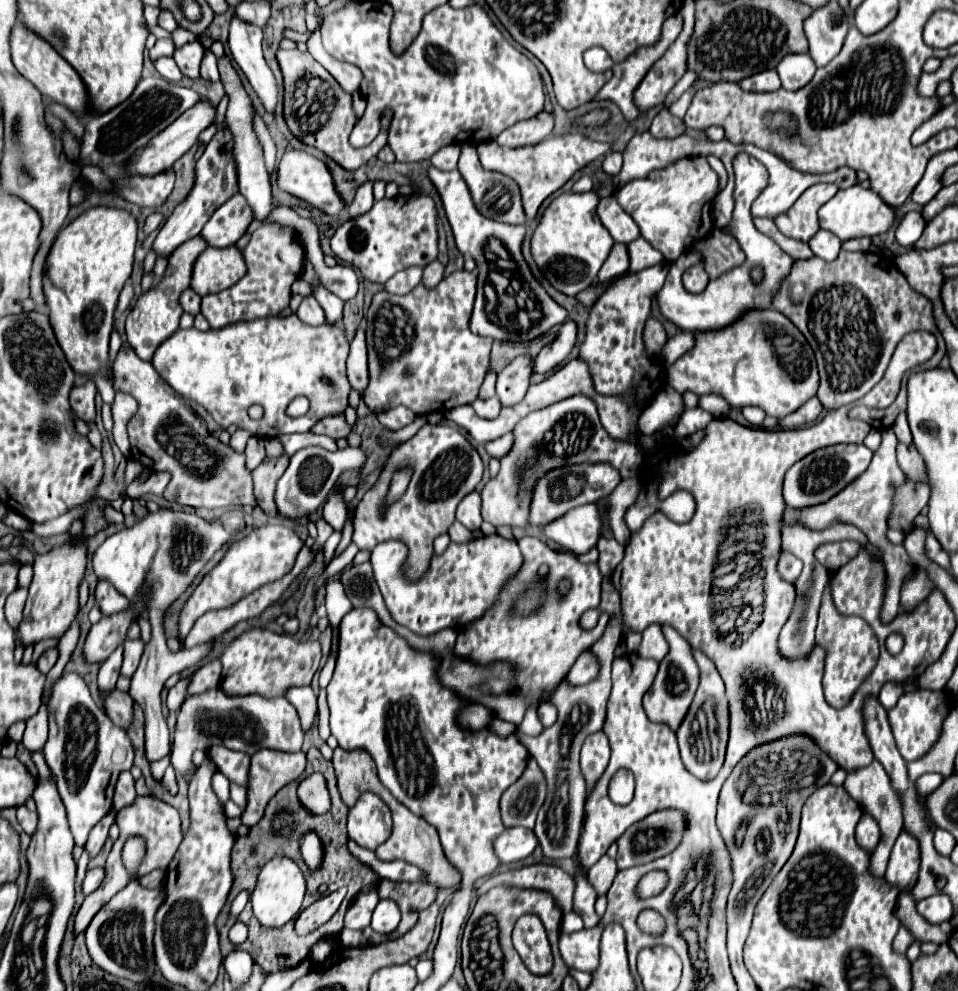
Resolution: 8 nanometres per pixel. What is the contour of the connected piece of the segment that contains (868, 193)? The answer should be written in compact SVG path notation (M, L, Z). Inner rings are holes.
M859 184L839 190L821 210L819 210L819 226L823 230L833 232L841 240L851 240L851 238L861 238L861 236L877 236L889 230L893 224L895 212L889 204L885 204L871 188L863 188Z

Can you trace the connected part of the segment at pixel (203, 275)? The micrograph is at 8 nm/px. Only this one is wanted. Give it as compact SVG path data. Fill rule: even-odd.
M205 248L193 264L191 288L199 296L231 288L247 272L243 254L235 248Z

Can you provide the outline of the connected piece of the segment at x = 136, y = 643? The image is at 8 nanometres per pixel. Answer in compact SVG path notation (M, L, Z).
M137 638L137 640L125 640L125 658L123 658L123 668L121 668L121 674L123 676L133 676L137 666L139 666L139 660L141 660L141 654L143 654L143 640Z

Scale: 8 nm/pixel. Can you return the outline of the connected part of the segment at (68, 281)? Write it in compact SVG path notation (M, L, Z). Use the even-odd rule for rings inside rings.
M97 206L65 226L47 254L43 294L49 308L49 322L67 362L83 376L95 372L107 376L109 372L113 312L119 292L131 276L135 242L137 222L129 212Z

